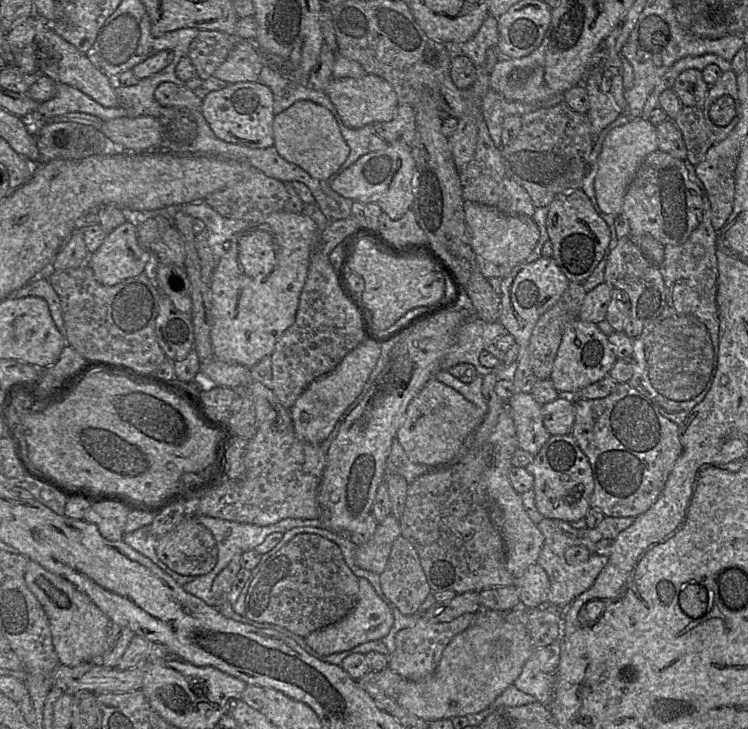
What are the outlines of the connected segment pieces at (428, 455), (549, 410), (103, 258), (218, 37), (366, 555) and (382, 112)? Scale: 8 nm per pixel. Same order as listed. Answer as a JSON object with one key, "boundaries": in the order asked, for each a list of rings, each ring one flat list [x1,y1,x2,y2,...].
{"boundaries":[[[432,378,409,403,396,438,412,462,435,466,452,459,481,421,481,410,472,402,453,388]],[[560,395,542,405,543,425,550,435,571,434,575,419,572,397]],[[131,218,107,234,101,246,88,257,87,264,95,279,104,286,114,286,128,278,148,272,154,265,154,256,149,250,142,249,137,240,137,221]],[[199,31,188,50,188,58,196,68,198,77,202,80,212,77,239,40,236,35,226,32]],[[389,514,377,524,372,537,366,543,356,547,356,564,373,573,382,573,387,564,392,543,400,533,399,519]],[[369,73,360,78,332,78,324,92,344,125,350,129,360,129,377,122,388,122,394,118,399,105,393,87,382,77]]]}

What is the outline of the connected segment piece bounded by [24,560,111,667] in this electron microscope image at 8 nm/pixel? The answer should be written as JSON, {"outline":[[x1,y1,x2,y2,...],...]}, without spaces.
{"outline":[[28,561,24,581,45,611,51,629,52,642,61,664,101,663,111,621,92,600,65,578,56,575,34,561]]}

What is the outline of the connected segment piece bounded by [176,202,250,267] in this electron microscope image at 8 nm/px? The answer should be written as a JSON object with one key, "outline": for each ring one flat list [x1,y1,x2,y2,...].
{"outline":[[205,202,187,203,176,210,204,222,205,230,209,233,208,243,214,257,214,267,228,250,233,235,246,229,250,224,243,220,224,218]]}

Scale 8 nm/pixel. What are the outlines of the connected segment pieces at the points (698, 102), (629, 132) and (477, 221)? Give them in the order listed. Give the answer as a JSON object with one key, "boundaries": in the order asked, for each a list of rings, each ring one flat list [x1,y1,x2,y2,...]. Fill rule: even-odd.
{"boundaries":[[[688,69,678,76,672,89,683,106,703,108,709,88,703,78,702,71]],[[632,118,612,129,604,141,595,177,595,194,600,209,614,216,621,214,627,189,647,156,658,150,657,127,646,118]],[[472,201,464,202,464,212,471,247,486,279,492,277,502,279,507,276,515,266,525,261,539,239,539,228,532,217,508,216,494,207]]]}

